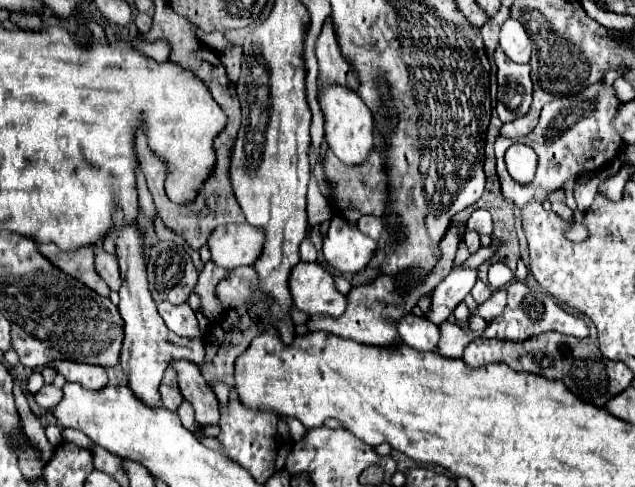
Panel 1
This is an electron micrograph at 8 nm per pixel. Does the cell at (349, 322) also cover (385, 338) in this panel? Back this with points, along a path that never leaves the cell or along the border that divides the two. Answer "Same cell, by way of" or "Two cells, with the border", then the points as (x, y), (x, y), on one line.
Same cell, by way of (364, 333)

